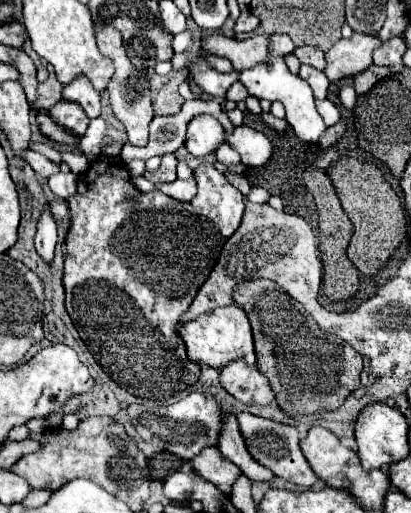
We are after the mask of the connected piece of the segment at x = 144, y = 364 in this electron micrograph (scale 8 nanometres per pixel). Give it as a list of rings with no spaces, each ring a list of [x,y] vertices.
[[[100,156],[98,162],[90,164],[90,168],[80,174],[78,180],[78,190],[74,196],[70,196],[68,202],[68,210],[70,210],[70,220],[72,226],[68,230],[66,236],[66,254],[64,254],[64,290],[66,290],[66,310],[80,334],[80,338],[86,342],[88,350],[92,352],[92,356],[98,360],[98,364],[102,366],[102,370],[124,390],[128,390],[130,394],[138,396],[138,398],[148,398],[148,400],[166,400],[172,398],[174,394],[190,388],[198,378],[200,378],[200,366],[196,362],[190,362],[188,354],[186,354],[186,344],[182,344],[182,338],[178,334],[178,318],[182,312],[186,312],[190,308],[190,302],[194,300],[194,294],[200,290],[202,282],[206,282],[206,278],[210,276],[210,270],[214,268],[214,262],[218,260],[222,246],[226,242],[226,238],[230,238],[230,234],[234,234],[234,230],[240,226],[242,214],[244,214],[244,196],[240,194],[238,188],[234,188],[226,174],[218,172],[212,164],[200,164],[196,168],[196,180],[198,180],[198,194],[194,196],[194,200],[190,202],[178,202],[170,196],[166,196],[164,192],[140,192],[132,182],[132,176],[126,168],[126,164],[122,162],[122,158],[108,158],[108,156]]]

